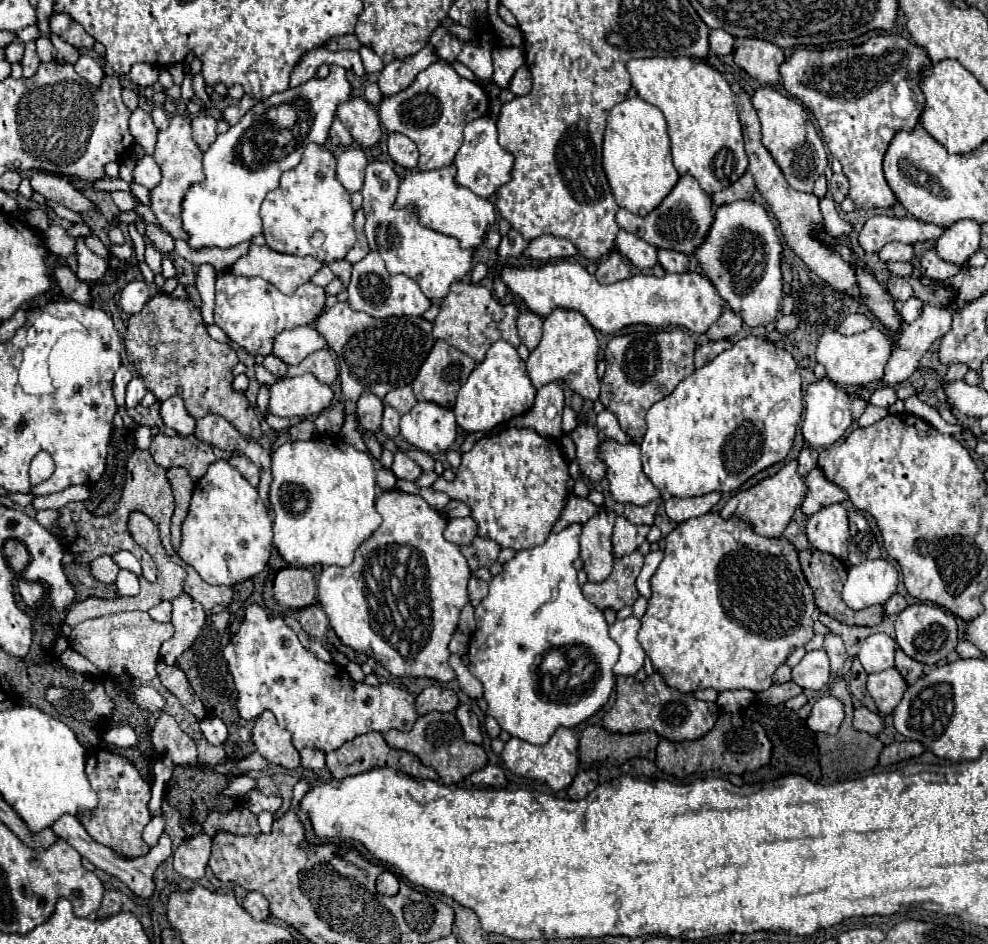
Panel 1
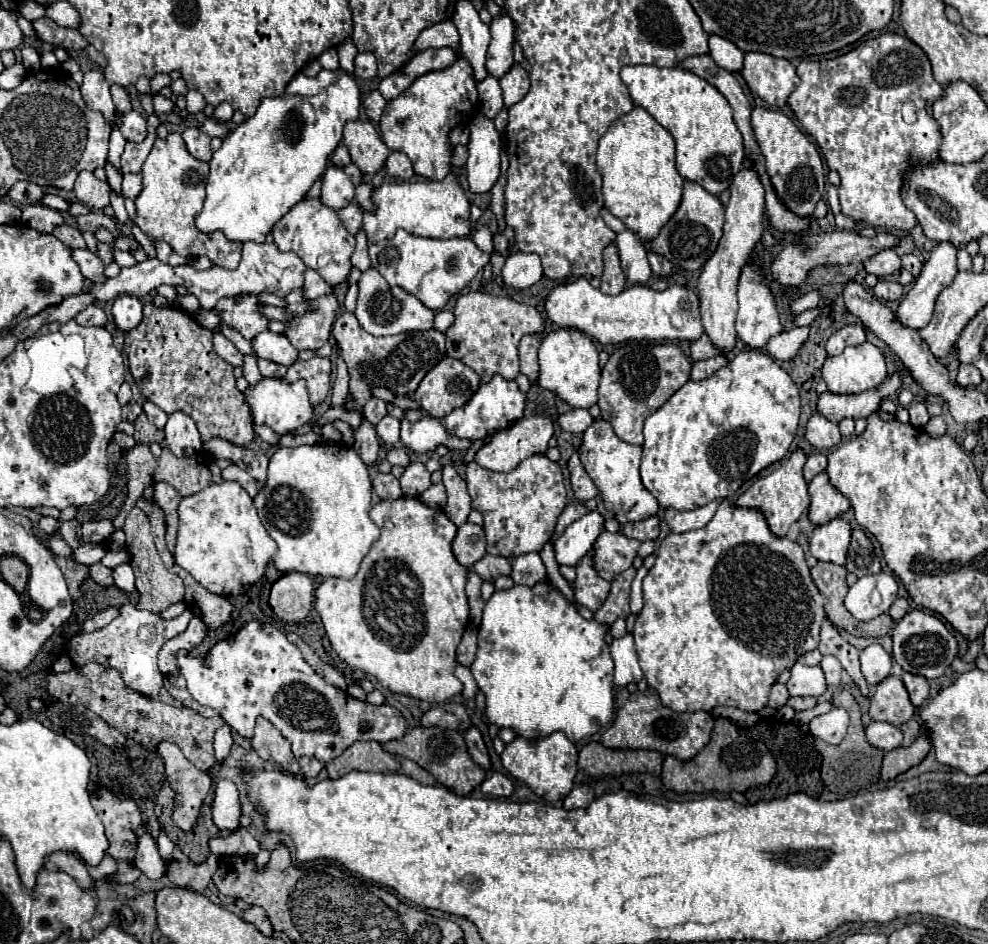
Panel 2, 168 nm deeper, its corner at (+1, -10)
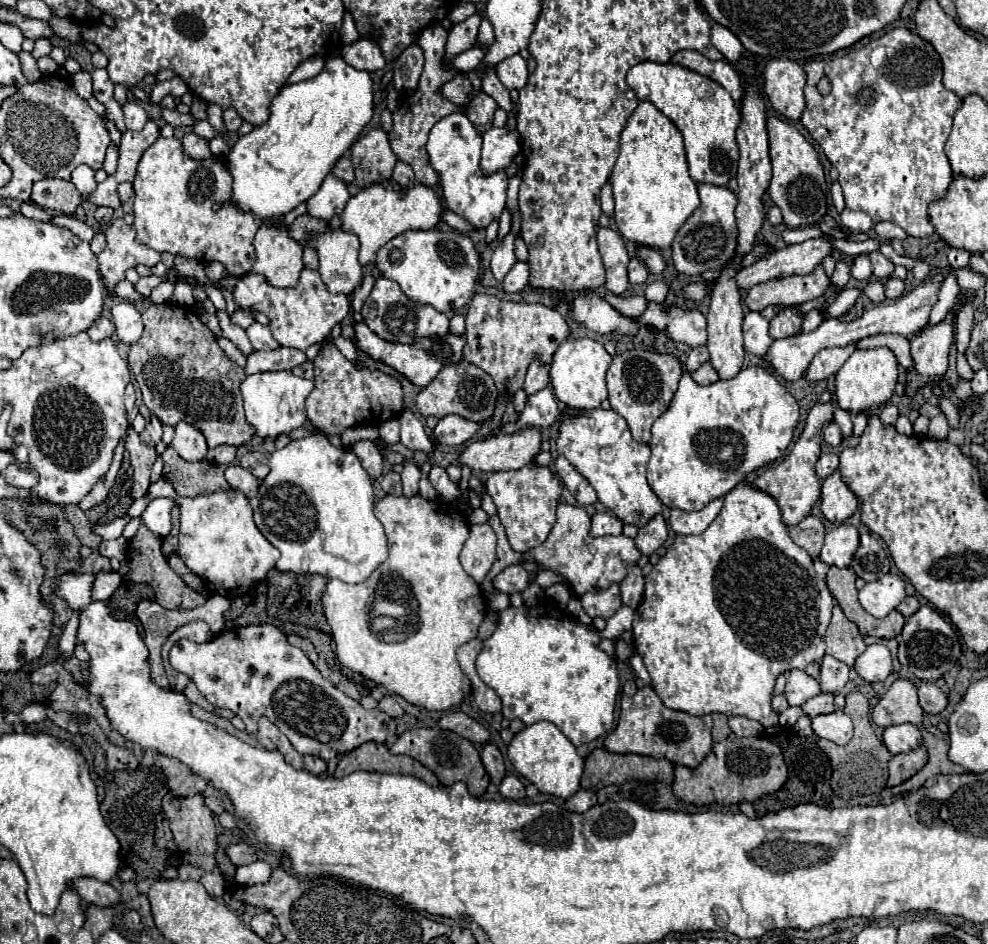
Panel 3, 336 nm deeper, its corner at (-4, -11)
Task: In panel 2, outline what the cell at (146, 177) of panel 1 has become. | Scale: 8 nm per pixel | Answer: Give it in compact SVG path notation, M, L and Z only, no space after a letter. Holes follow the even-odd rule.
M124 174L122 182L122 196L124 198L136 198L142 190L142 180L140 174Z

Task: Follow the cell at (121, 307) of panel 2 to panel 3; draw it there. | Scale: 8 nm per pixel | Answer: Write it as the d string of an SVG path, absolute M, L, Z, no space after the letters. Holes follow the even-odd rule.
M121 301L113 305L113 325L119 341L135 343L143 333L141 313L131 301Z

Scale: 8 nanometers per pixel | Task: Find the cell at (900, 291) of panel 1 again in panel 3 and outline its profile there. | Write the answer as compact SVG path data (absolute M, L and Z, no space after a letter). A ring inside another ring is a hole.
M889 277L885 281L885 297L887 299L899 299L901 295L903 295L903 281L895 279L895 277Z

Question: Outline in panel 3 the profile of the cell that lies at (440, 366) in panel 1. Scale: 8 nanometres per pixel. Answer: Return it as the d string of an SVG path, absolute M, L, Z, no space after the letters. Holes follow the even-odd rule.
M459 361L459 363L447 365L445 369L441 369L439 375L417 395L419 413L423 417L433 415L437 419L441 419L449 413L455 413L455 415L461 415L471 421L487 421L493 415L495 403L497 403L497 389L493 385L491 375L487 375L483 369L479 369L467 361Z

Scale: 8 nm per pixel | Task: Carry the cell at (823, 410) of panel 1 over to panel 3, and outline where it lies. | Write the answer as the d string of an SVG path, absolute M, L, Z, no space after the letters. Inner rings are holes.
M829 423L829 425L825 427L823 437L825 437L825 441L827 441L829 445L833 445L833 447L841 445L841 441L843 441L843 435L841 435L841 431L839 431L839 427L837 427L835 423Z

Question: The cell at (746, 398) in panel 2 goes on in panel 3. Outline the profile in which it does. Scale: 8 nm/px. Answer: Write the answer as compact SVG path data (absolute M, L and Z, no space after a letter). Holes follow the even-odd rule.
M763 365L743 367L733 379L717 381L705 387L695 383L685 371L669 409L653 423L651 429L651 459L647 463L649 487L667 507L677 507L683 511L703 509L709 501L725 497L755 469L783 457L793 441L795 427L799 423L799 409L797 399L785 385L779 383L777 375Z

